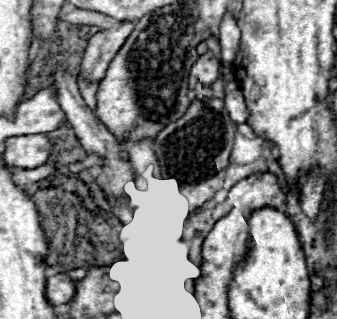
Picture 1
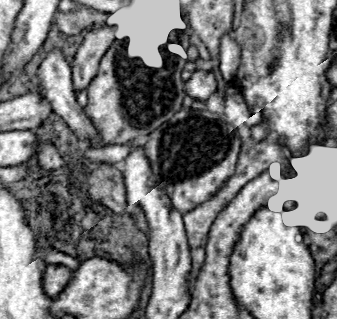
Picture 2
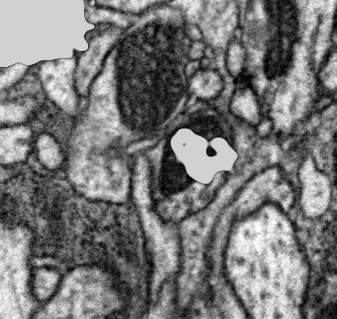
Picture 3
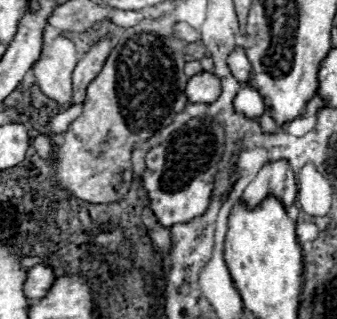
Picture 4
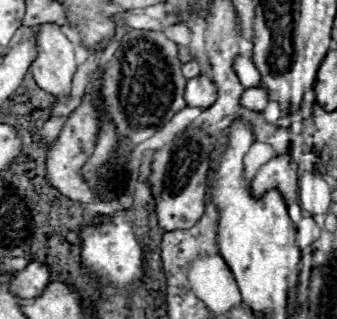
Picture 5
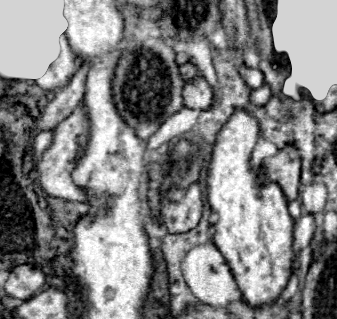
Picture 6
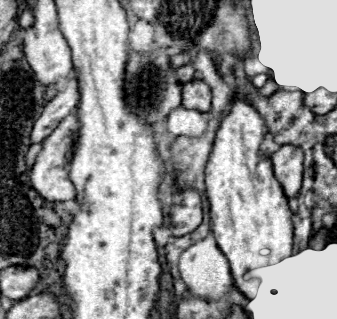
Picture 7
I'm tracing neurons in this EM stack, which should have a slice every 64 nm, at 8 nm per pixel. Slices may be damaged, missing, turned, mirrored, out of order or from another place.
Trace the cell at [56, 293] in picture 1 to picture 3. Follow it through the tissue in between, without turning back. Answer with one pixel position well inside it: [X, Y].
[45, 283]

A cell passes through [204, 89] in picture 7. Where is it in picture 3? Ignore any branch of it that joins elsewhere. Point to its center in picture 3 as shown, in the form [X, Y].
[205, 86]

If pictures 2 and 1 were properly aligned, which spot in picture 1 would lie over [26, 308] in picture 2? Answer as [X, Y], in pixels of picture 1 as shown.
[23, 318]

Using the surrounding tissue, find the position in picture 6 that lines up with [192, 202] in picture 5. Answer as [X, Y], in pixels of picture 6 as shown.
[192, 202]

